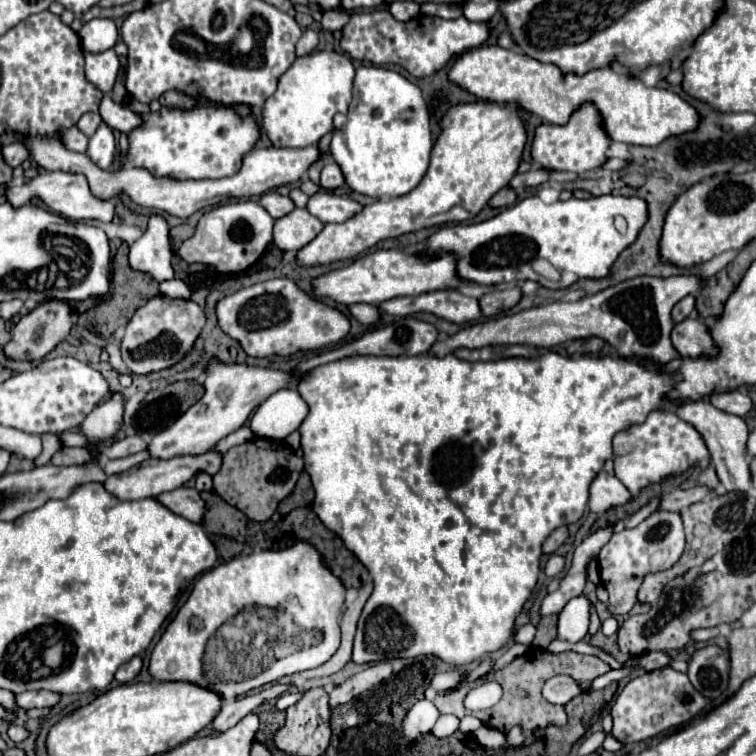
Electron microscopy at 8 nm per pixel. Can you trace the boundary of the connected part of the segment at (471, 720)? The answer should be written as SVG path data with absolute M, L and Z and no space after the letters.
M464 716L464 718L460 720L460 730L462 730L464 734L476 732L480 726L482 726L482 722L480 722L476 716Z

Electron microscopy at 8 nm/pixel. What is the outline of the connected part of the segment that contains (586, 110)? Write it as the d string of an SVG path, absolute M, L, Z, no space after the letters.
M584 102L576 114L564 126L548 126L542 122L534 130L534 140L530 146L530 158L534 166L546 168L550 172L572 172L572 174L588 174L606 164L606 150L610 148L610 138L604 134L604 126L600 126L600 110L592 106L592 102Z

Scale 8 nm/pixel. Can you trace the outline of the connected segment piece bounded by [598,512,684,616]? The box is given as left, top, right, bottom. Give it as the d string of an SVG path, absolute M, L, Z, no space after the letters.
M656 512L632 530L622 530L610 538L610 542L598 554L598 570L602 586L608 590L608 610L612 616L628 614L638 602L636 594L648 574L672 568L684 552L684 530L680 514Z

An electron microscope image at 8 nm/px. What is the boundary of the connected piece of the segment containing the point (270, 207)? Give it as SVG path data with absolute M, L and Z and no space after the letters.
M266 192L262 198L260 198L260 204L268 210L268 214L278 220L286 214L290 214L294 210L294 202L288 198L288 196L280 196L276 192Z

